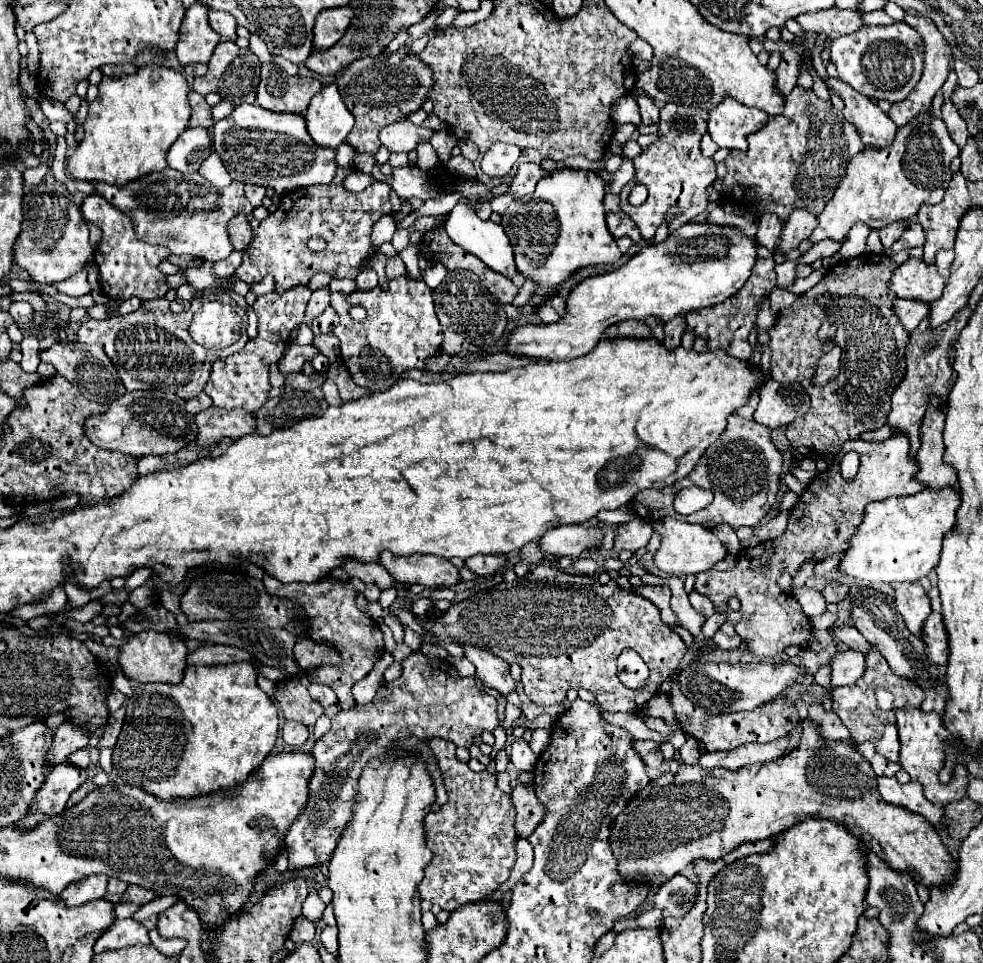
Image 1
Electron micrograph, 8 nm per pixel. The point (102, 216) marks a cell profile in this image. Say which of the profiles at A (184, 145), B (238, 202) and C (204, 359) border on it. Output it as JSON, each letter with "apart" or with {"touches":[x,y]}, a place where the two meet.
{"A":"apart","B":{"touches":[132,224]},"C":{"touches":[153,299]}}

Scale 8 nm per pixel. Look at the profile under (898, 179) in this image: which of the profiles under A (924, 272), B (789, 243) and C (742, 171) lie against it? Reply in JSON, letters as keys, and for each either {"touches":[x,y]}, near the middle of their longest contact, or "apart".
{"A":"apart","B":{"touches":[815,226]},"C":{"touches":[841,181]}}

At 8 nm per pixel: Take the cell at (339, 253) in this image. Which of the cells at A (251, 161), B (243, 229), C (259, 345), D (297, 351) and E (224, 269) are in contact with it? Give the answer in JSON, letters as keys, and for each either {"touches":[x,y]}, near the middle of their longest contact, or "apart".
{"A":{"touches":[312,185]},"B":{"touches":[251,241]},"C":{"touches":[289,289]},"D":"apart","E":{"touches":[239,265]}}

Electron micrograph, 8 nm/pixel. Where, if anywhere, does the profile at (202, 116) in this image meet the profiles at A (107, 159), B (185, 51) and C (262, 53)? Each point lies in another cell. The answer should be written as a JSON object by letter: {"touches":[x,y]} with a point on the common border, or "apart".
{"A":{"touches":[189,106]},"B":"apart","C":"apart"}

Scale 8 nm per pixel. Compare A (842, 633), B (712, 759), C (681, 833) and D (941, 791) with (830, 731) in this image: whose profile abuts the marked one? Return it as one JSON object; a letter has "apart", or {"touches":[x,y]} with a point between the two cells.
{"A":"apart","B":"apart","C":{"touches":[824,736]},"D":"apart"}

